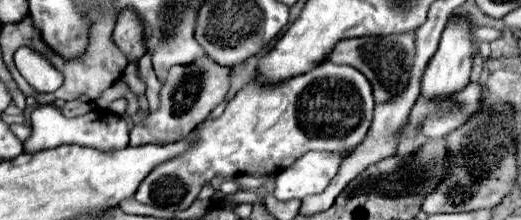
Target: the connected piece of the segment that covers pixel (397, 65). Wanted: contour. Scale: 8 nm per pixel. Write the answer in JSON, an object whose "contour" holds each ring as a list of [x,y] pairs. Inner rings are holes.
{"contour":[[[413,32],[407,34],[393,34],[393,36],[361,36],[361,38],[347,38],[335,44],[333,52],[329,54],[329,60],[335,64],[349,64],[355,66],[359,72],[363,72],[369,82],[373,84],[375,102],[385,102],[391,96],[399,94],[411,76],[415,56],[415,36]]]}

